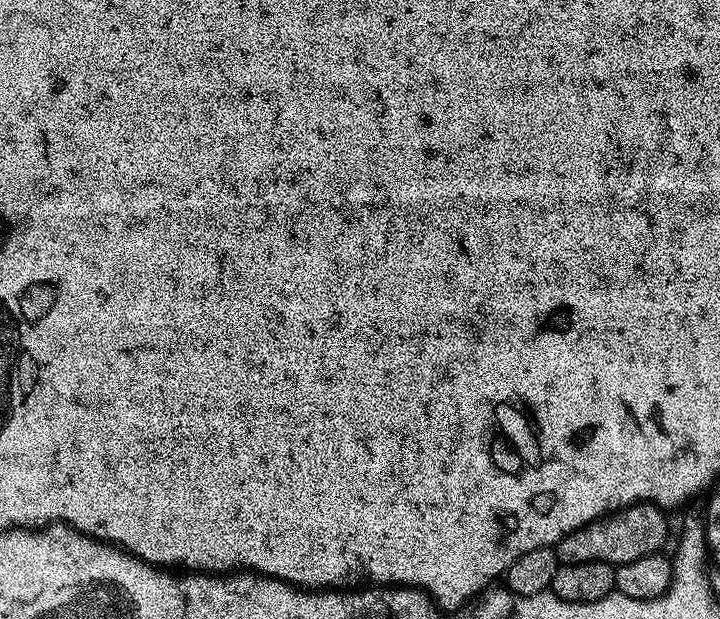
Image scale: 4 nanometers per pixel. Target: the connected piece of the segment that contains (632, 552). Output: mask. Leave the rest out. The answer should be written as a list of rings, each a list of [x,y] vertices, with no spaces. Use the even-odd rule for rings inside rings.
[[[647,502],[632,504],[619,512],[609,512],[606,516],[566,534],[555,545],[554,551],[561,564],[578,562],[606,562],[610,565],[634,562],[634,558],[646,558],[646,554],[660,552],[664,539],[668,537],[670,521],[657,505]]]

